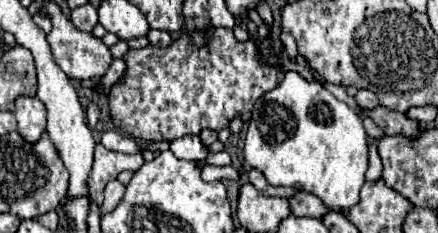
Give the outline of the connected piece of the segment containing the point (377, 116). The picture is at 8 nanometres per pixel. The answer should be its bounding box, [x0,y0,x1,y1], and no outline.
[361,106,419,136]

